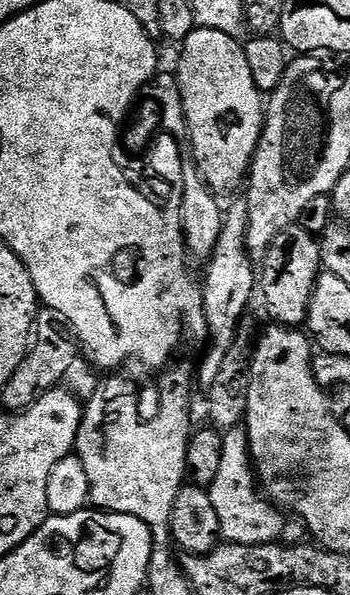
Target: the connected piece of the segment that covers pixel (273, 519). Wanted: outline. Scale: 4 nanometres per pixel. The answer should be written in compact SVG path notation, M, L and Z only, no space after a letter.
M245 426L225 430L223 451L216 478L208 490L218 514L221 538L231 545L260 546L279 542L287 525L285 514L260 492L255 468L249 451L249 437Z

